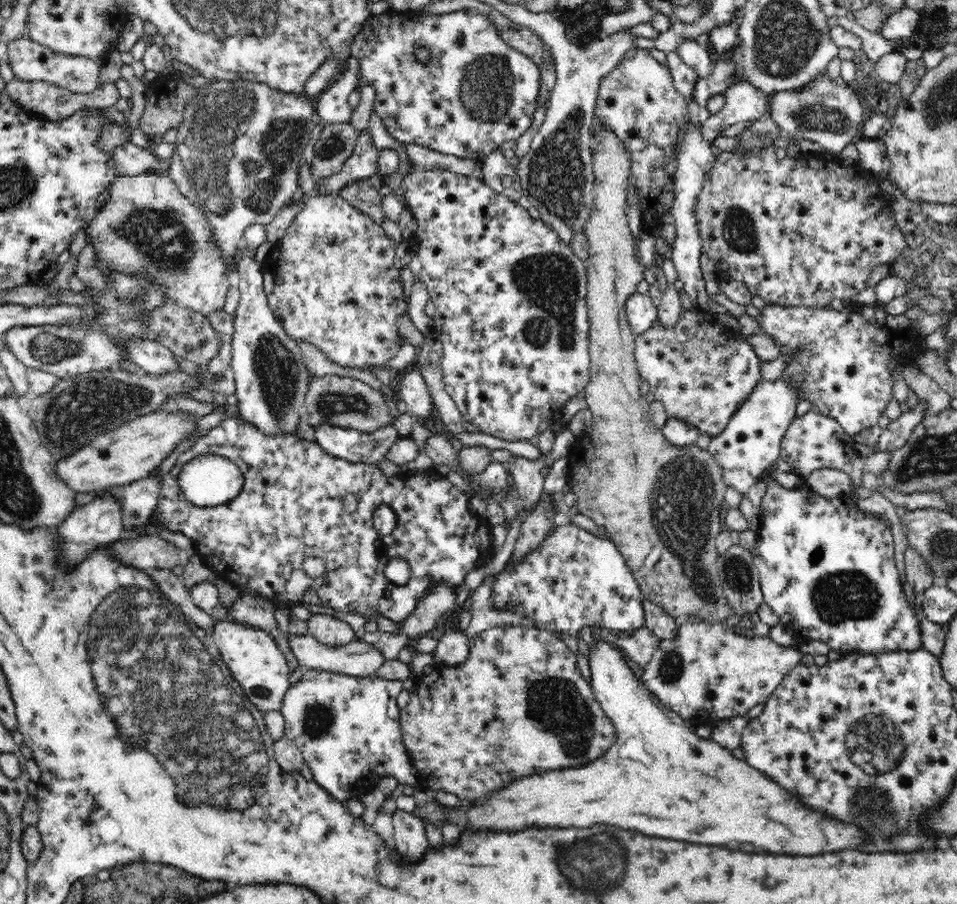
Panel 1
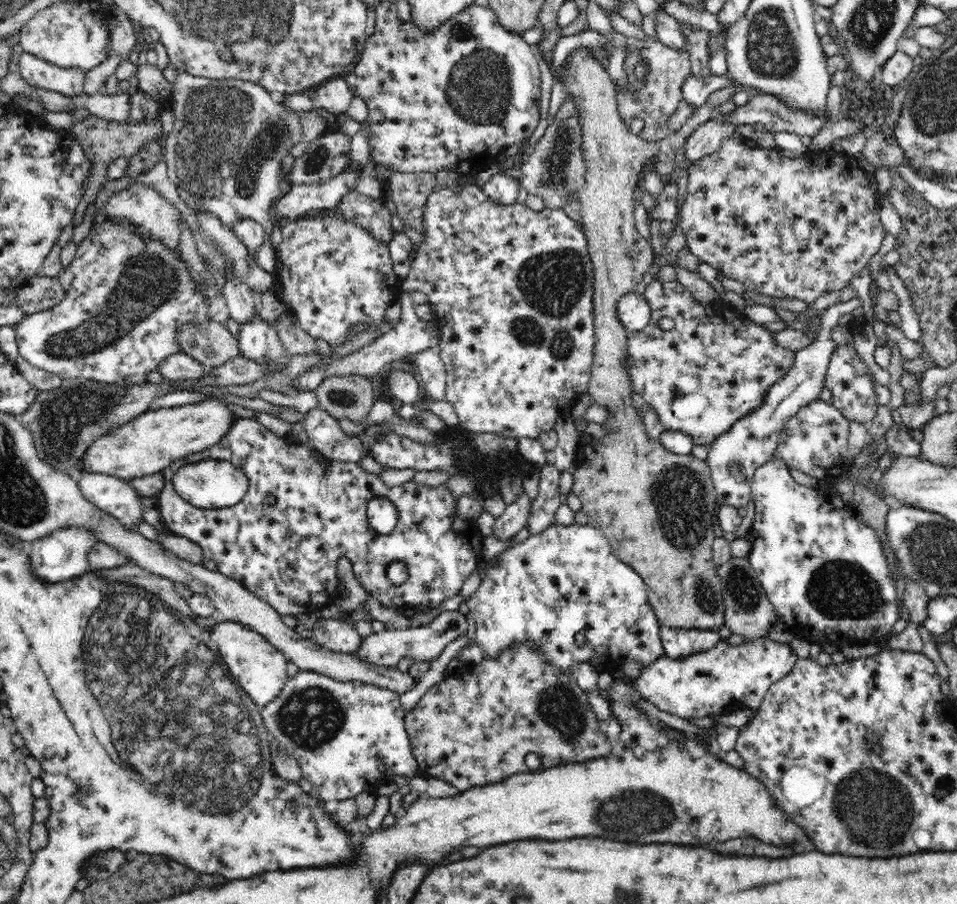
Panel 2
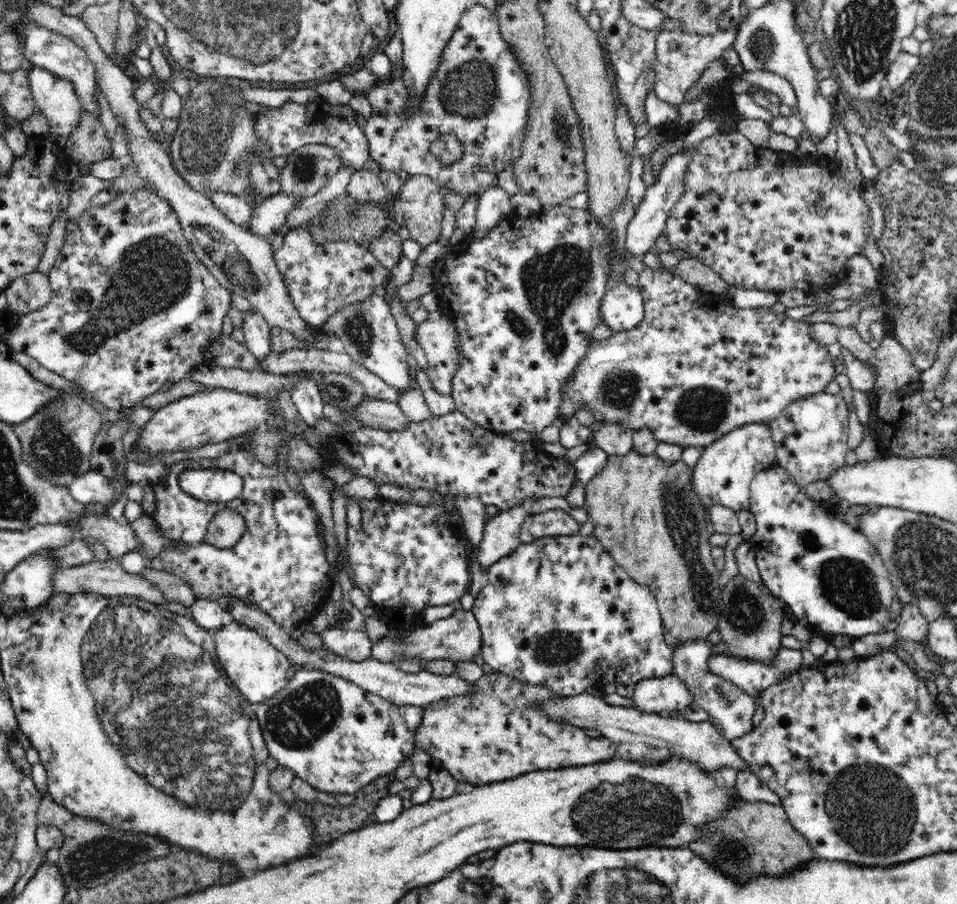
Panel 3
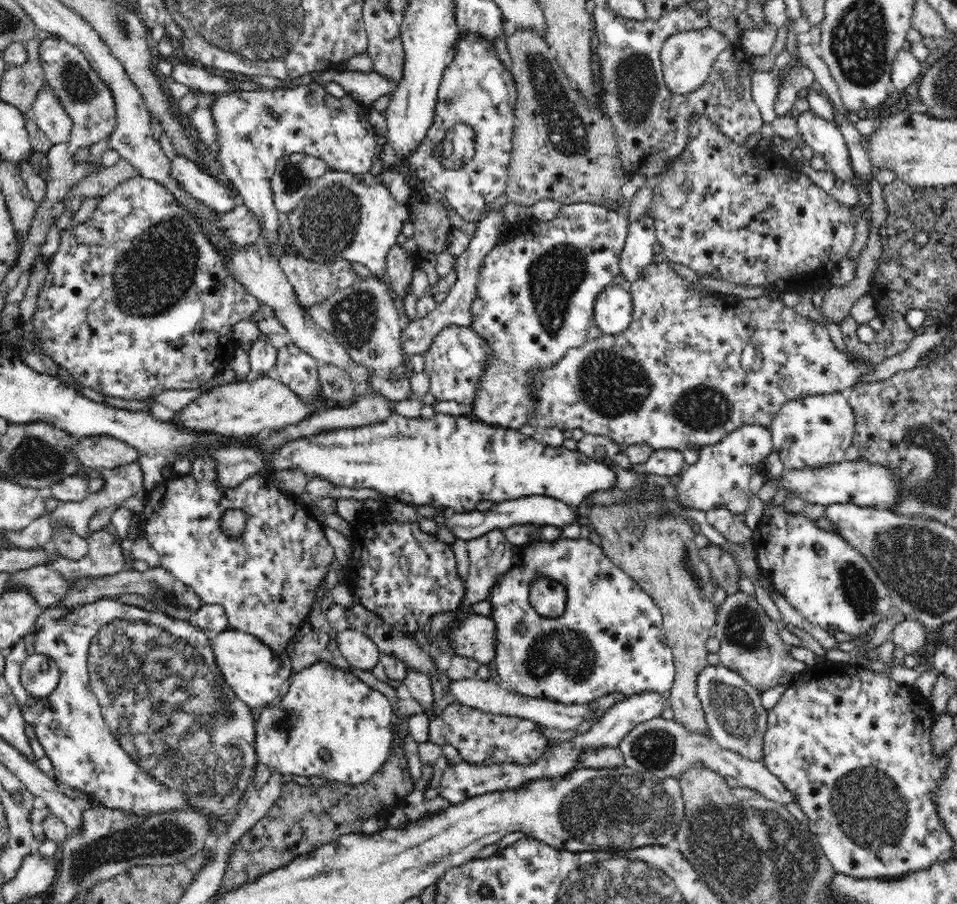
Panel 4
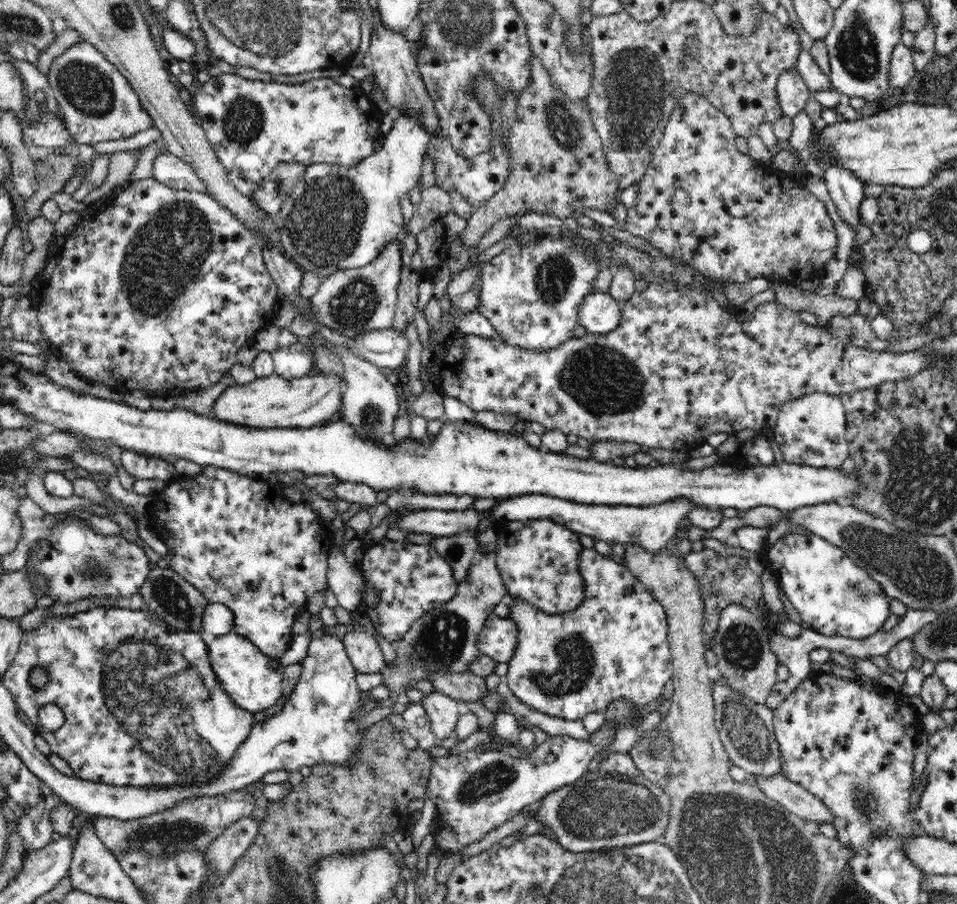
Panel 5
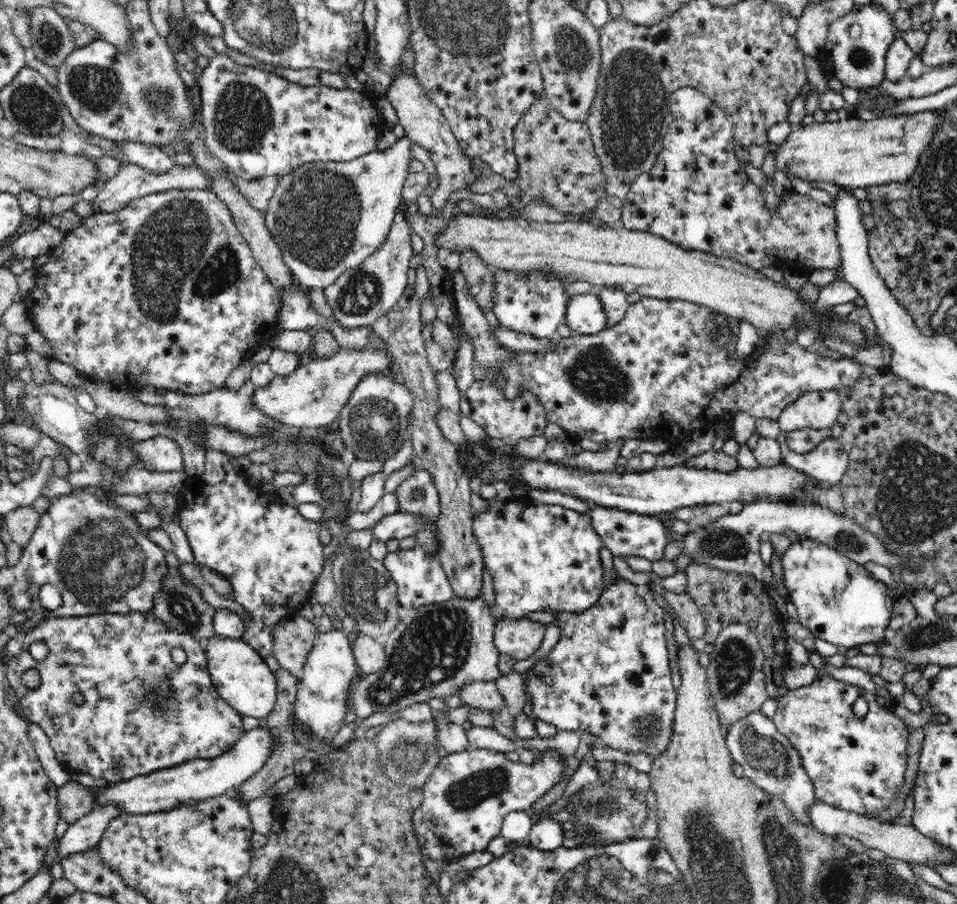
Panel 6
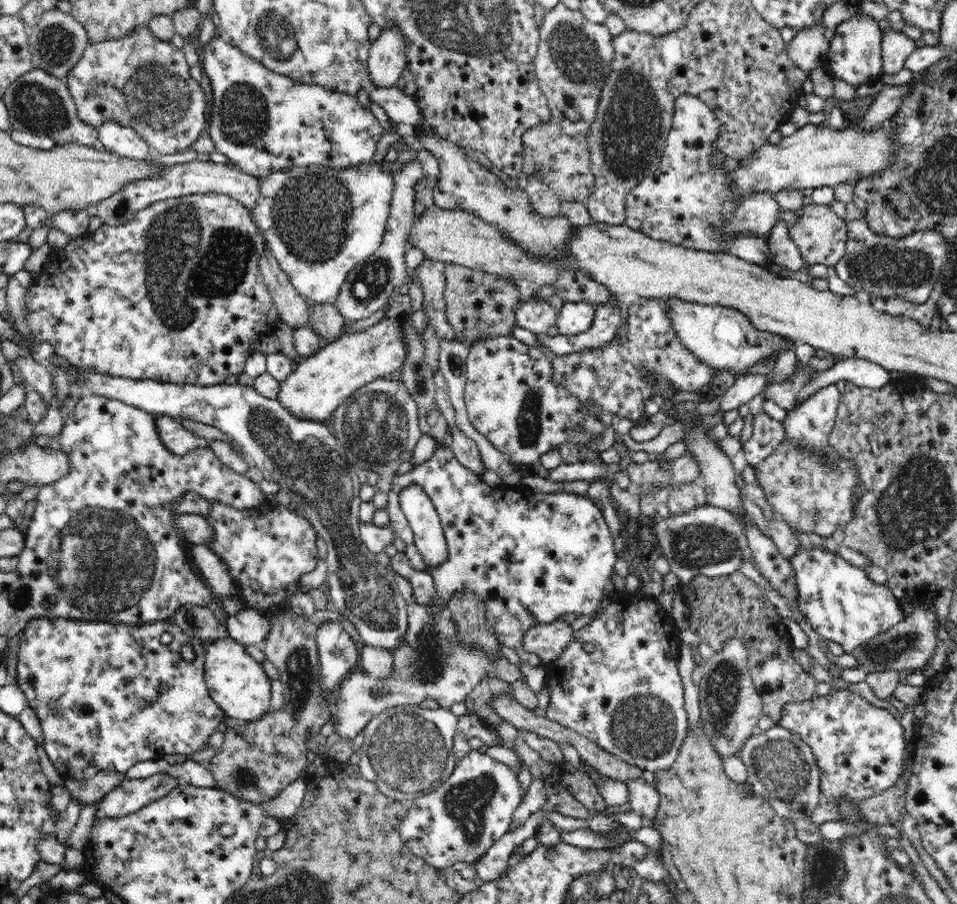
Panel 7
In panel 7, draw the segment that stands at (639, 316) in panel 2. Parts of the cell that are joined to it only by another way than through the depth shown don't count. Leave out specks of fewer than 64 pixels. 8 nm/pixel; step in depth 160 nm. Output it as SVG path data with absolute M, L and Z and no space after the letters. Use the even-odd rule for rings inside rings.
M565 302L556 318L556 326L560 335L582 334L592 326L594 312L597 307L580 302Z

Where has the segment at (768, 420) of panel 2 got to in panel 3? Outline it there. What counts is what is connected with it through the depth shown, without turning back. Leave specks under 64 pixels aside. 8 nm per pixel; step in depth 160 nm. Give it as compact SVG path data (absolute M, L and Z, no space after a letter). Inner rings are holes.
M750 423L741 426L702 449L700 460L689 474L690 489L700 504L707 507L722 505L736 512L749 510L751 480L759 472L777 463L771 425Z

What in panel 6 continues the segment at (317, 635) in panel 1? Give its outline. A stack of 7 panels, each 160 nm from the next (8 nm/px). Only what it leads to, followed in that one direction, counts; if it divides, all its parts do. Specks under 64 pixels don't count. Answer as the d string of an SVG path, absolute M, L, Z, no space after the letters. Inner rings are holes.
M357 632L356 639L351 643L355 663L364 674L378 672L385 663L385 646L367 634Z

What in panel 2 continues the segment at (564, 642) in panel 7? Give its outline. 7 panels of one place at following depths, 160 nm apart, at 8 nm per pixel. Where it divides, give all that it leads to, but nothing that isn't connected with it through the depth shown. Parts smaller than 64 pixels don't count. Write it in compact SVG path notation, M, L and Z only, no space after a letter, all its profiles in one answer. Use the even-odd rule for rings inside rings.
M458 610L442 611L431 622L418 627L406 628L406 630L388 627L379 633L373 632L370 636L363 637L355 655L360 660L371 662L376 666L390 667L396 667L404 656L411 656L422 668L422 662L433 658L436 660L452 641L466 635L467 630L466 614Z

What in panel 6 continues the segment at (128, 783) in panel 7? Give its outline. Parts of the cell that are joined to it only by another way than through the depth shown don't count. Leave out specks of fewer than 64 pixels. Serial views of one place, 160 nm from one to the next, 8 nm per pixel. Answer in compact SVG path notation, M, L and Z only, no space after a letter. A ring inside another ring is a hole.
M115 804L96 805L86 816L82 816L75 824L70 825L64 836L57 842L57 859L49 870L53 880L64 878L60 858L97 847L109 831L113 818L120 814L122 812Z

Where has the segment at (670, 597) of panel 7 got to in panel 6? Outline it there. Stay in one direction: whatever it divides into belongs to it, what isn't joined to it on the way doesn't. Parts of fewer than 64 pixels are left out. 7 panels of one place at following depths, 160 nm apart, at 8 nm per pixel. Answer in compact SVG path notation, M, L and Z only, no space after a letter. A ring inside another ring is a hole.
M780 500L745 503L737 514L729 512L706 526L693 525L691 533L680 536L685 542L682 553L689 554L692 561L710 565L719 571L752 575L764 584L772 585L774 575L760 557L760 534L780 534L784 530L793 530L800 537L823 542L862 566L868 562L876 562L890 568L894 563L901 563L897 556L885 550L884 545L872 533L853 524L848 515L837 514L828 506L789 505Z

